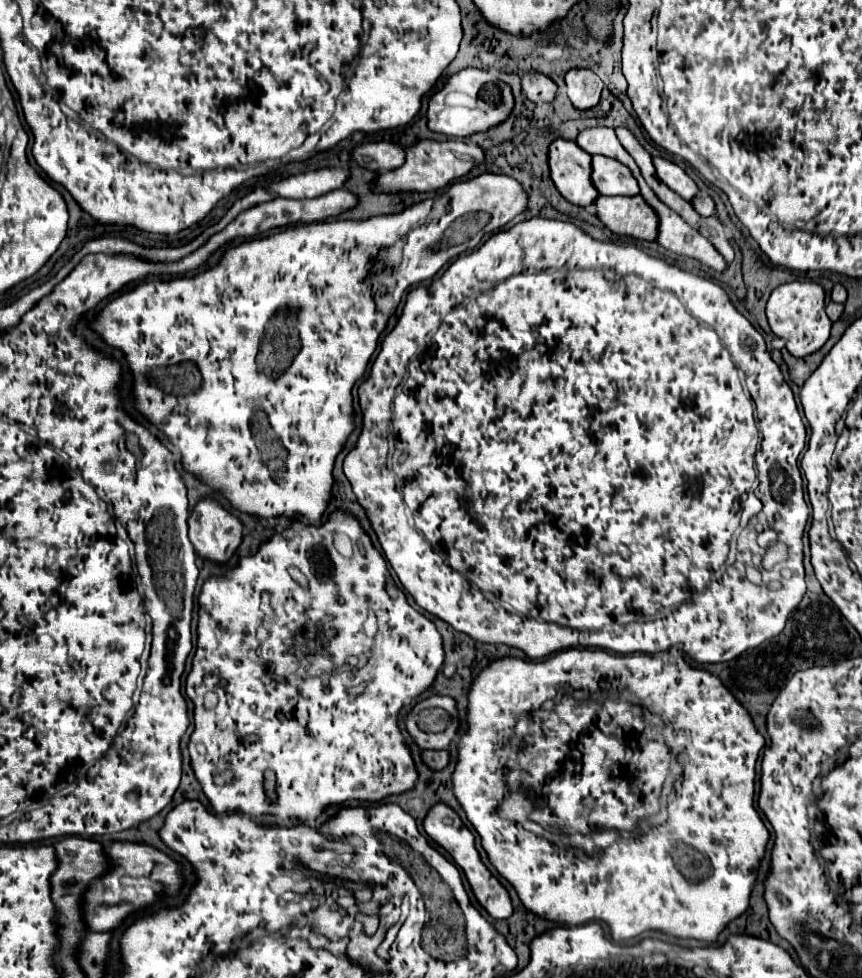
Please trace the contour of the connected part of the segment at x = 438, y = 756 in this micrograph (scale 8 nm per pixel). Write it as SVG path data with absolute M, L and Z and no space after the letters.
M421 751L421 759L429 769L441 771L449 763L449 753L447 751Z

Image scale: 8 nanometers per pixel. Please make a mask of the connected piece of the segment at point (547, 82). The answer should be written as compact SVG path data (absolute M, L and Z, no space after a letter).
M525 73L521 77L521 91L533 103L549 103L555 99L557 85L543 73Z

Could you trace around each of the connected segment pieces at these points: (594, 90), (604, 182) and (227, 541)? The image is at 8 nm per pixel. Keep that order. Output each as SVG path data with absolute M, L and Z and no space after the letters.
M573 68L565 73L567 95L577 109L591 109L597 105L603 81L588 68Z
M591 157L591 181L599 195L637 195L639 185L631 171L611 157Z
M203 499L189 515L189 541L199 557L223 565L241 543L241 521L213 499Z

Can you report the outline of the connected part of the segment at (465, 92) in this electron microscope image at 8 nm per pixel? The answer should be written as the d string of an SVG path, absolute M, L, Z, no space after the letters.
M463 69L455 75L451 75L449 81L445 83L445 87L441 91L437 91L429 101L427 127L435 133L443 133L443 135L449 135L449 137L469 137L473 133L487 131L489 127L503 123L513 109L511 89L509 87L499 87L499 91L501 91L501 103L499 105L487 103L479 97L479 91L487 83L497 83L497 79L499 77L495 73L483 71L483 69Z

